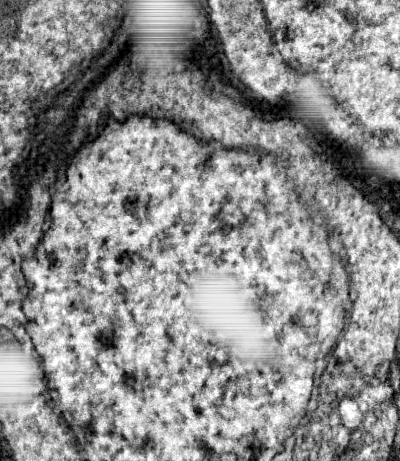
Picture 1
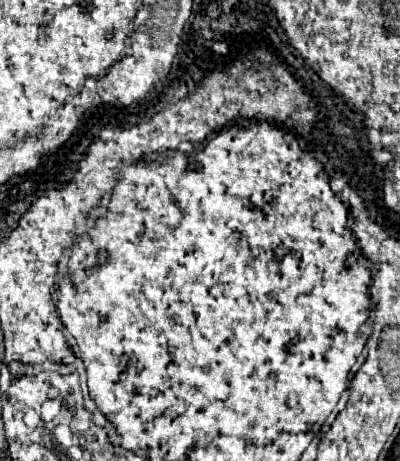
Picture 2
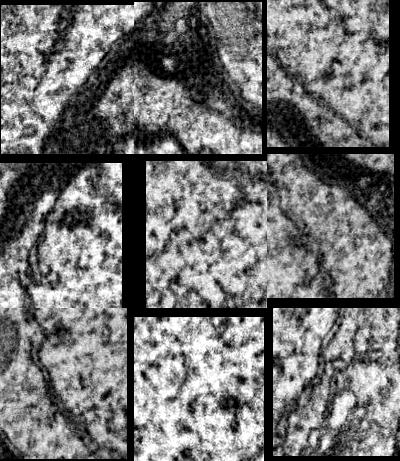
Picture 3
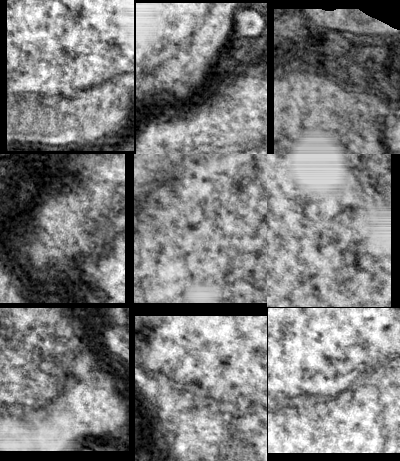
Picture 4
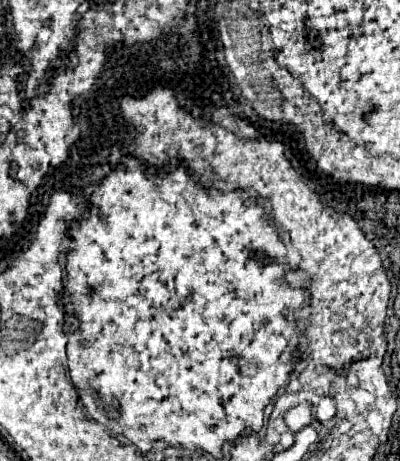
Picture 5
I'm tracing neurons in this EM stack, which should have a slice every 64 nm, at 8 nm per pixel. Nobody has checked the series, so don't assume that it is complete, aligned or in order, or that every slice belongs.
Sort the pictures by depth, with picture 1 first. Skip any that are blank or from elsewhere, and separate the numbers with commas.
1, 2, 3, 4, 5

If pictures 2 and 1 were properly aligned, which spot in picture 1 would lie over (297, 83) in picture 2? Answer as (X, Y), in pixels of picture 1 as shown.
(102, 83)

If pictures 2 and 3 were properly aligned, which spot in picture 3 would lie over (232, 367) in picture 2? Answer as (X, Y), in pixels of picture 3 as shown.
(164, 376)

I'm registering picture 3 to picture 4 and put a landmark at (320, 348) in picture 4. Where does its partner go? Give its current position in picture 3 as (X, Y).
(114, 382)

